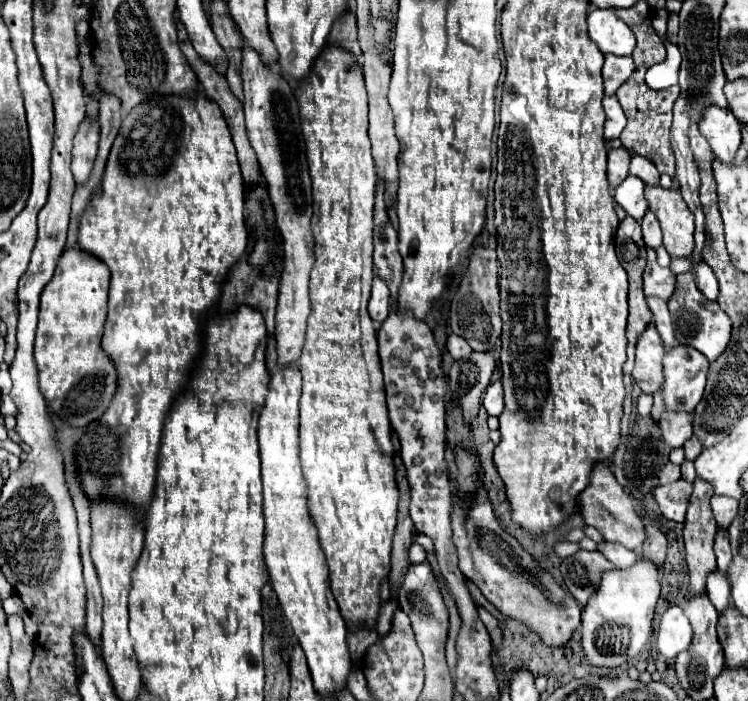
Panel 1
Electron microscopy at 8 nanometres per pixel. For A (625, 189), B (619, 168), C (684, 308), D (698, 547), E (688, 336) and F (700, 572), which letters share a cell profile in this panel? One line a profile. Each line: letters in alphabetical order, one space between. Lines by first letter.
A
B
C E
D F

